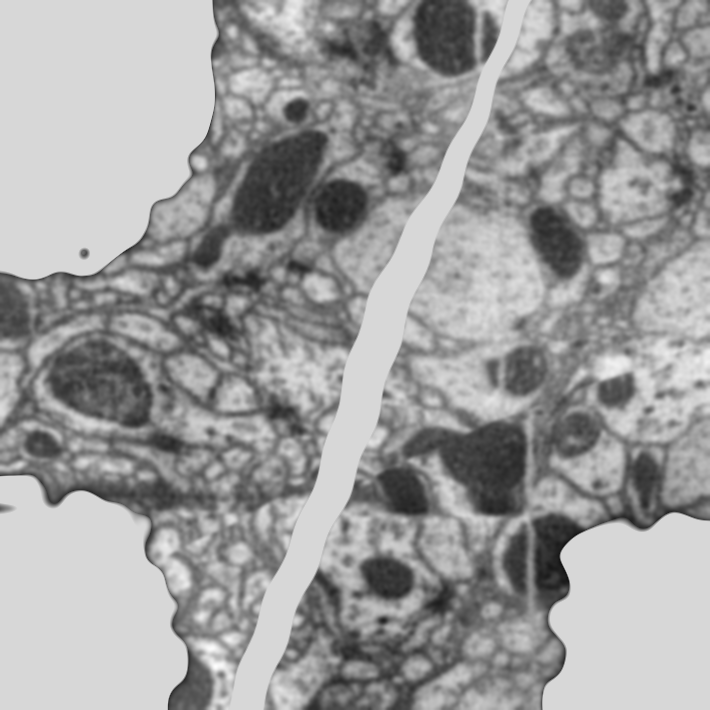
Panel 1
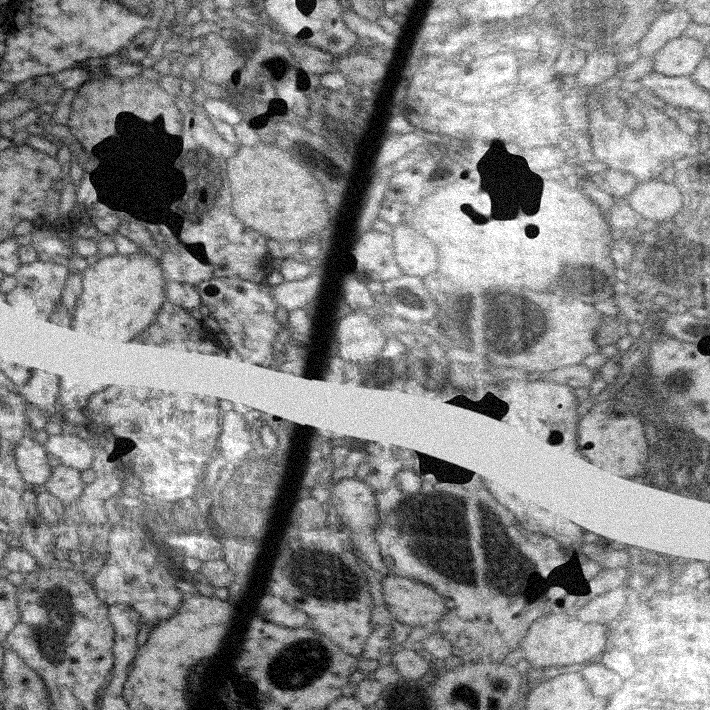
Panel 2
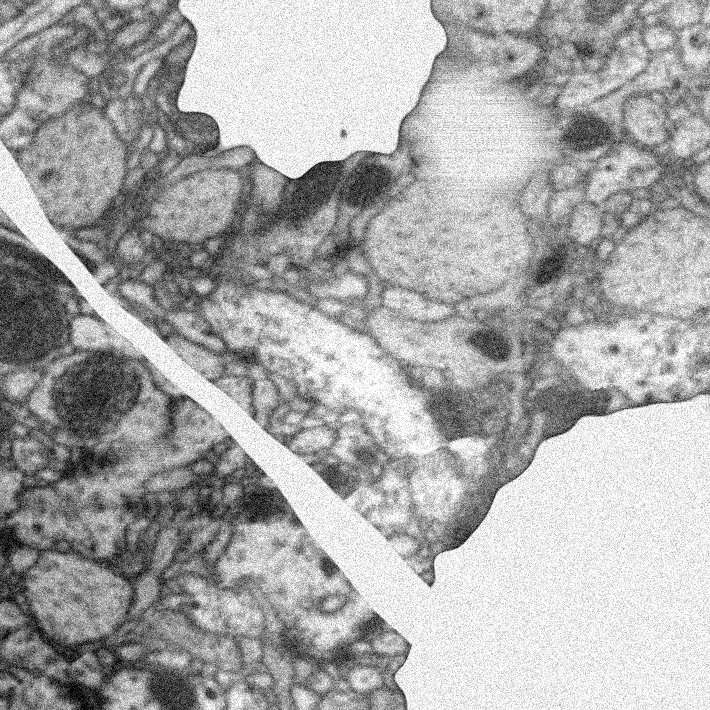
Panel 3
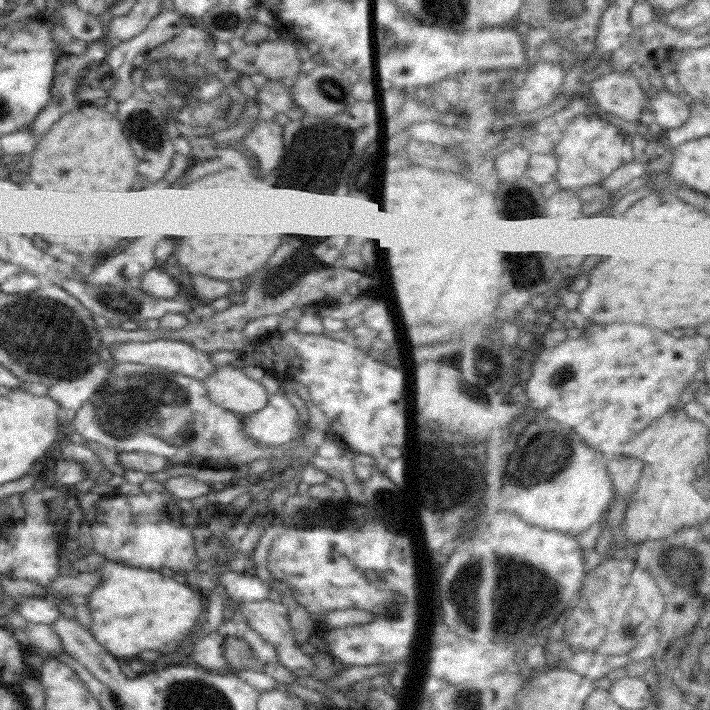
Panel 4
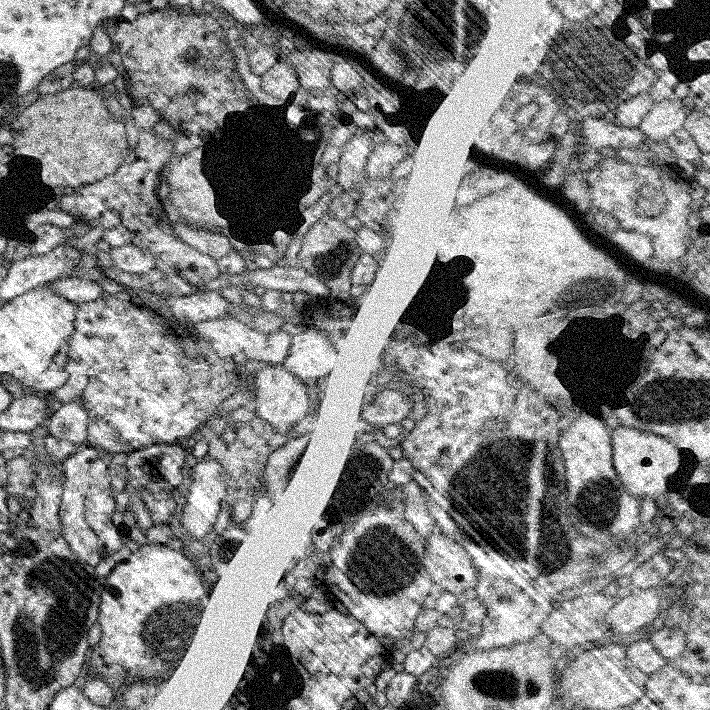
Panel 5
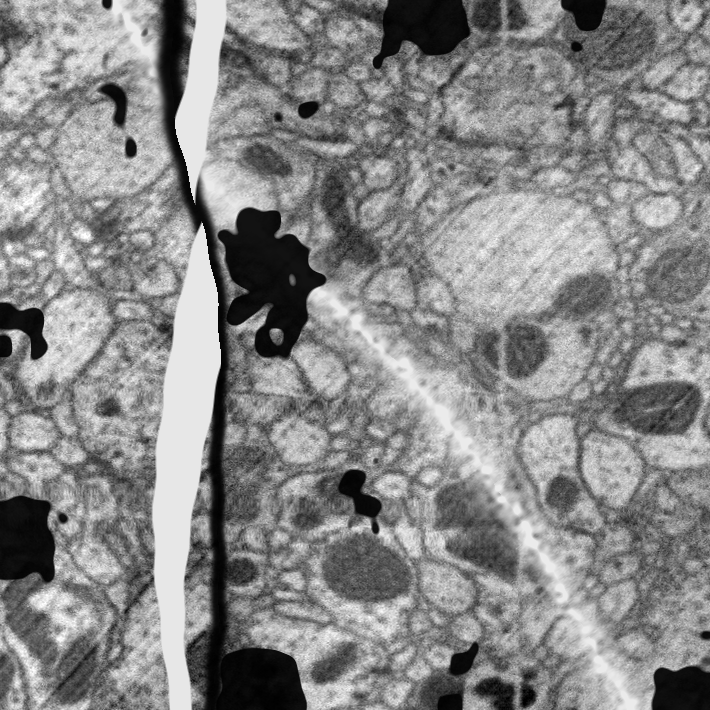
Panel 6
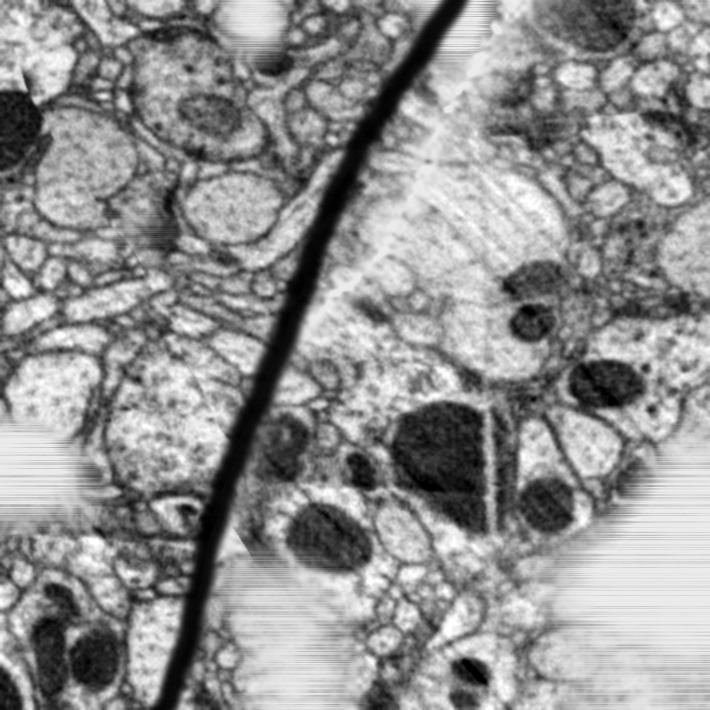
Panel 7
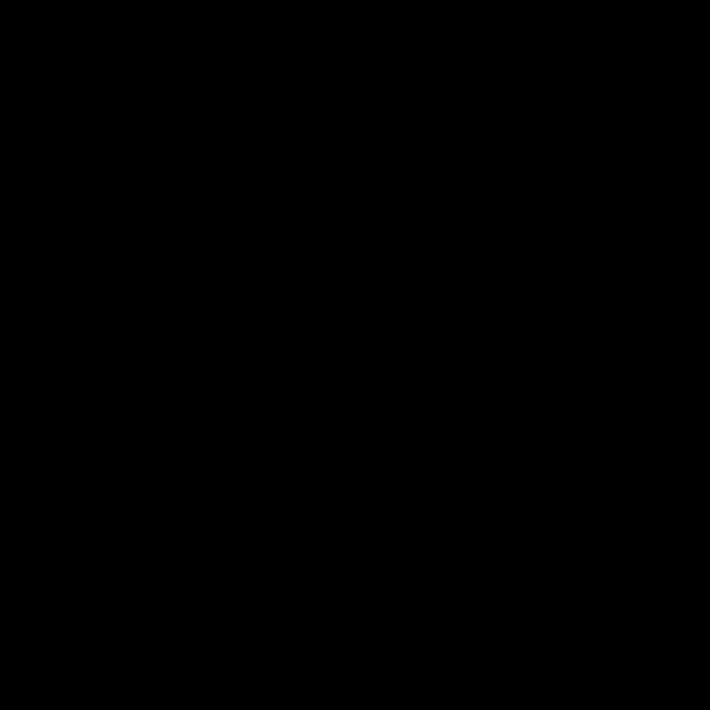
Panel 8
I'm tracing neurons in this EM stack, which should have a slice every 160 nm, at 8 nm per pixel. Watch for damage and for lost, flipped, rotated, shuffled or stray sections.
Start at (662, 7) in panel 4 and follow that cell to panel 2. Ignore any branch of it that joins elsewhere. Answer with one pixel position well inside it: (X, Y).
(709, 6)

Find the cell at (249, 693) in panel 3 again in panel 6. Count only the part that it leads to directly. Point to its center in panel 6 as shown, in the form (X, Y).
(314, 668)

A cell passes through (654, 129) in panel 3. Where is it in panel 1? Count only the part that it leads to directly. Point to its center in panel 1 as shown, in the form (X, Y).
(654, 131)

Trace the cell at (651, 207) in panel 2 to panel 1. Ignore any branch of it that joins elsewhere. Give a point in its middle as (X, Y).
(607, 247)

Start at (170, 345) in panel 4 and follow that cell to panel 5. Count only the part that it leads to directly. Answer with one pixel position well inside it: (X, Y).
(237, 344)

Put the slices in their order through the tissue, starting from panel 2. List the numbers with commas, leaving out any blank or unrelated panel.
2, 6, 5, 7, 1, 4, 3

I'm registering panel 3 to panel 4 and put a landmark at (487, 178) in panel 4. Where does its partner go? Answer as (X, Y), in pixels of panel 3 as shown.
(523, 188)

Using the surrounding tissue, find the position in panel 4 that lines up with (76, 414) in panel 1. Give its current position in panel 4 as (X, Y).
(126, 443)

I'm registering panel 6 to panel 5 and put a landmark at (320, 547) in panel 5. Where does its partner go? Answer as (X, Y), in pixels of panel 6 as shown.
(290, 553)

